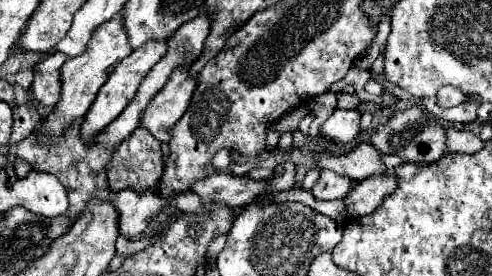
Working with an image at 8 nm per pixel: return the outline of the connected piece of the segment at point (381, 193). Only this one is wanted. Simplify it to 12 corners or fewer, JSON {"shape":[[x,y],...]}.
{"shape":[[387,170],[355,184],[345,198],[349,216],[371,214],[393,194]]}

